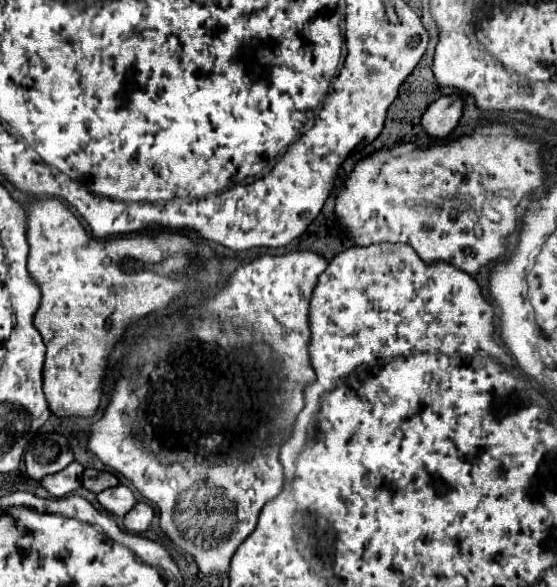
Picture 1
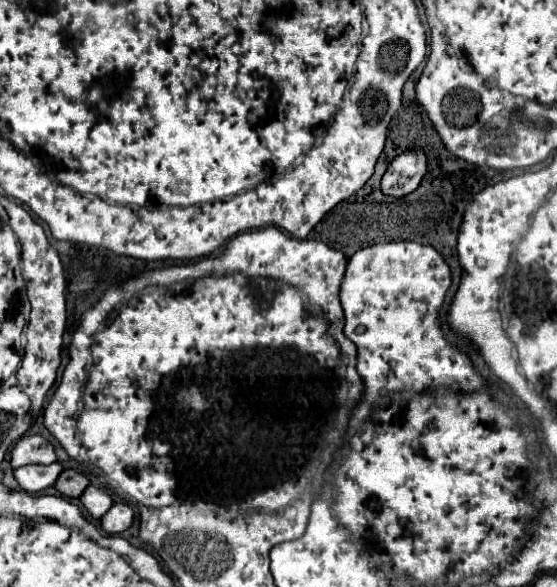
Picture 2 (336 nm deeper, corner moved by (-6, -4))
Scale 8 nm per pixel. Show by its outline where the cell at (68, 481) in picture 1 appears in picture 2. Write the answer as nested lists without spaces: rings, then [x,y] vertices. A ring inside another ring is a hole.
[[[54,462],[50,466],[22,466],[22,468],[14,470],[14,476],[16,476],[18,484],[22,486],[22,490],[40,492],[40,490],[54,486],[62,470],[64,470],[62,464]]]

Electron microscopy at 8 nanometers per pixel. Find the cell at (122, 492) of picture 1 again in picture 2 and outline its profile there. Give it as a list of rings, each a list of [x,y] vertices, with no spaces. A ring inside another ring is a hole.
[[[92,484],[80,496],[80,500],[94,518],[102,518],[106,514],[106,510],[110,510],[112,504],[114,504],[114,500],[108,496],[108,492],[104,488],[98,488],[98,486],[92,486]]]

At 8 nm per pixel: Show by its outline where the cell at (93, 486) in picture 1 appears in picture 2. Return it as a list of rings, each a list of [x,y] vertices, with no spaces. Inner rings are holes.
[[[64,470],[58,478],[56,488],[68,498],[80,498],[88,484],[90,484],[90,478],[80,474],[78,470]]]

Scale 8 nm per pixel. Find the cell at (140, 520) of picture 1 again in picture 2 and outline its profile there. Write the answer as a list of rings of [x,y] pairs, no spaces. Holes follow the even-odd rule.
[[[114,504],[104,516],[102,516],[102,528],[108,534],[120,534],[128,530],[134,522],[134,512],[128,504]]]

